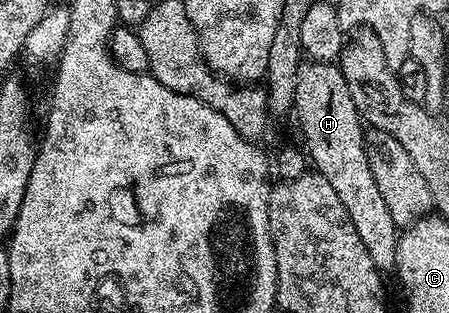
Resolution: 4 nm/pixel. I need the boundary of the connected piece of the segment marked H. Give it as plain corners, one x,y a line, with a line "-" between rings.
302,62
295,81
293,111
301,126
301,135
305,138
303,150
308,162
319,174
327,177
339,201
343,201
343,209
347,209
347,217
351,217
351,225
355,225
359,241
363,241
367,253
371,253
371,261
375,261
382,273
392,272
397,266
395,253
399,228
395,221
391,221
391,212
383,202
379,185
375,185
365,152
366,132
361,131
363,120
355,109
351,89
347,89
347,81
337,63

